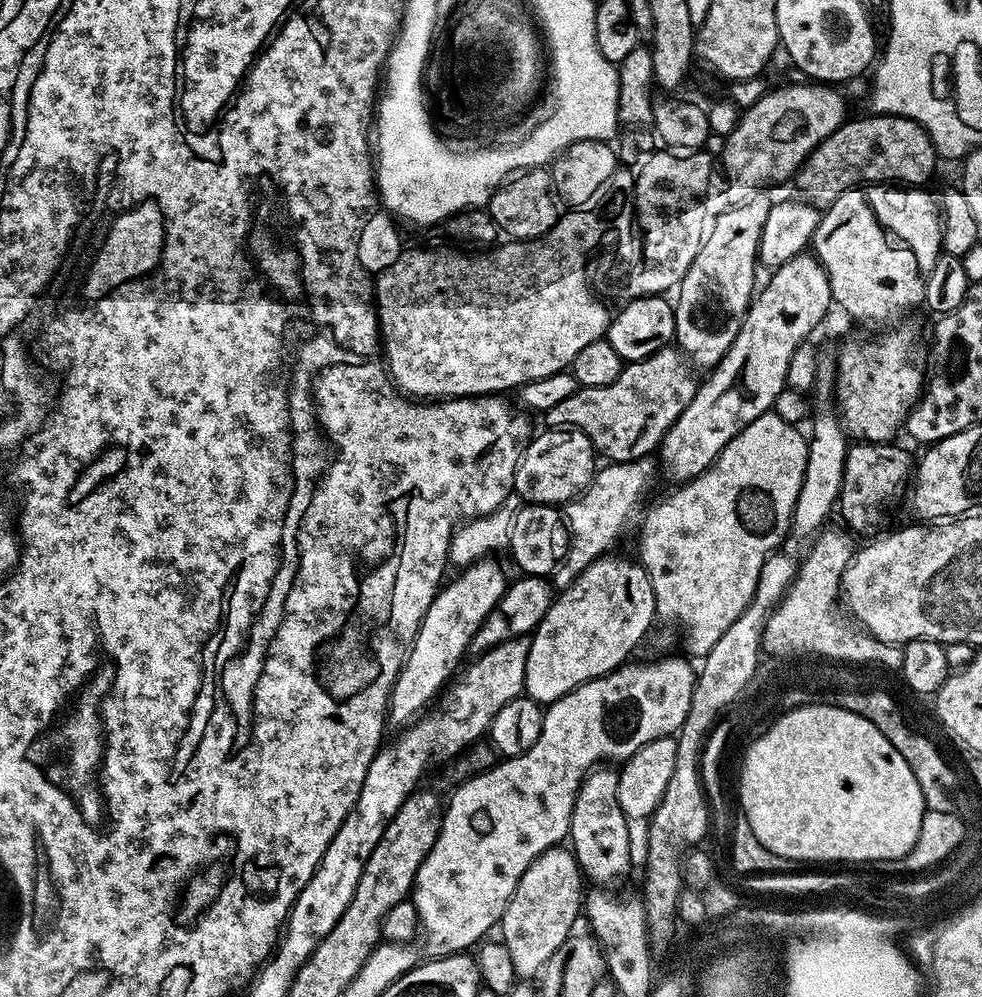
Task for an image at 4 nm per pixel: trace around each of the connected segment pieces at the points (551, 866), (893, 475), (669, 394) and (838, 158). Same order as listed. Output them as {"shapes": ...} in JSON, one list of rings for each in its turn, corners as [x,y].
{"shapes":[[[[564,846],[547,848],[541,856],[534,858],[534,862],[530,862],[526,874],[522,874],[512,895],[512,901],[506,906],[504,916],[498,925],[499,931],[504,931],[502,942],[510,950],[510,962],[514,962],[517,977],[535,977],[554,954],[554,950],[558,950],[558,946],[562,946],[562,942],[566,942],[566,938],[573,935],[574,929],[577,927],[577,925],[575,926],[576,919],[581,919],[582,916],[580,879],[582,880],[580,864],[571,851]]],[[[856,442],[849,447],[848,457],[844,463],[842,486],[838,501],[838,516],[845,520],[856,532],[868,532],[880,520],[880,511],[900,491],[905,491],[914,472],[914,456],[896,442],[869,444]]],[[[669,346],[641,360],[631,361],[609,385],[593,388],[577,387],[574,394],[558,402],[558,406],[554,406],[546,413],[546,420],[548,420],[546,424],[548,428],[568,425],[584,431],[589,436],[595,451],[601,457],[608,456],[604,458],[609,461],[643,460],[651,457],[659,449],[664,435],[670,430],[670,426],[674,426],[678,414],[682,414],[685,403],[694,398],[697,387],[698,376],[688,357],[680,351],[679,347]]],[[[867,115],[861,120],[845,119],[804,159],[794,177],[799,199],[824,210],[849,188],[861,187],[865,182],[927,185],[938,153],[925,128],[905,116]]]]}

